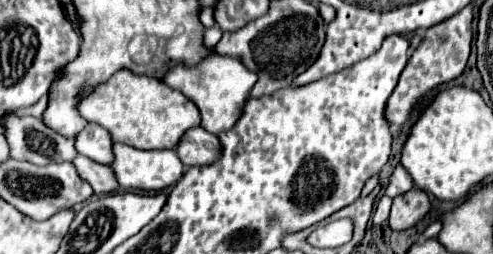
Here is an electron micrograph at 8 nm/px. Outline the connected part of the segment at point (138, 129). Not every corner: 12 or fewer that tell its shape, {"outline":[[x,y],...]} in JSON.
{"outline":[[118,71],[78,105],[114,143],[174,149],[198,107]]}

